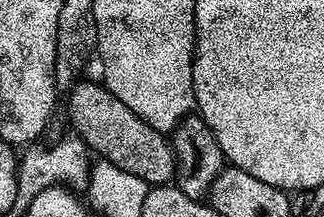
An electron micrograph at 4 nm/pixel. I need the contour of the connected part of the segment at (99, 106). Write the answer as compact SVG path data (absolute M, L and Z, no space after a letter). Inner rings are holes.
M81 78L67 89L68 110L72 124L76 127L75 135L87 144L93 153L100 155L101 161L118 166L118 170L126 170L126 174L134 174L134 178L142 178L149 186L164 186L168 180L177 175L176 152L172 141L165 133L150 126L130 106L122 106L114 94L105 88L103 83L96 84L89 78Z

